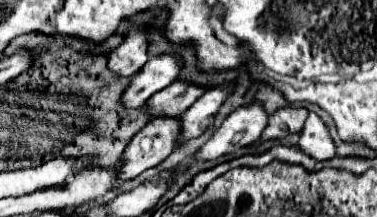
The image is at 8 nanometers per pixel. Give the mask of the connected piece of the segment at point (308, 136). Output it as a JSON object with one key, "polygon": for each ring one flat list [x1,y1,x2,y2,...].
{"polygon":[[310,112,308,118,306,118,298,146,316,160,326,160,326,158,332,158,336,154,336,144,330,136,328,126,314,112]]}

